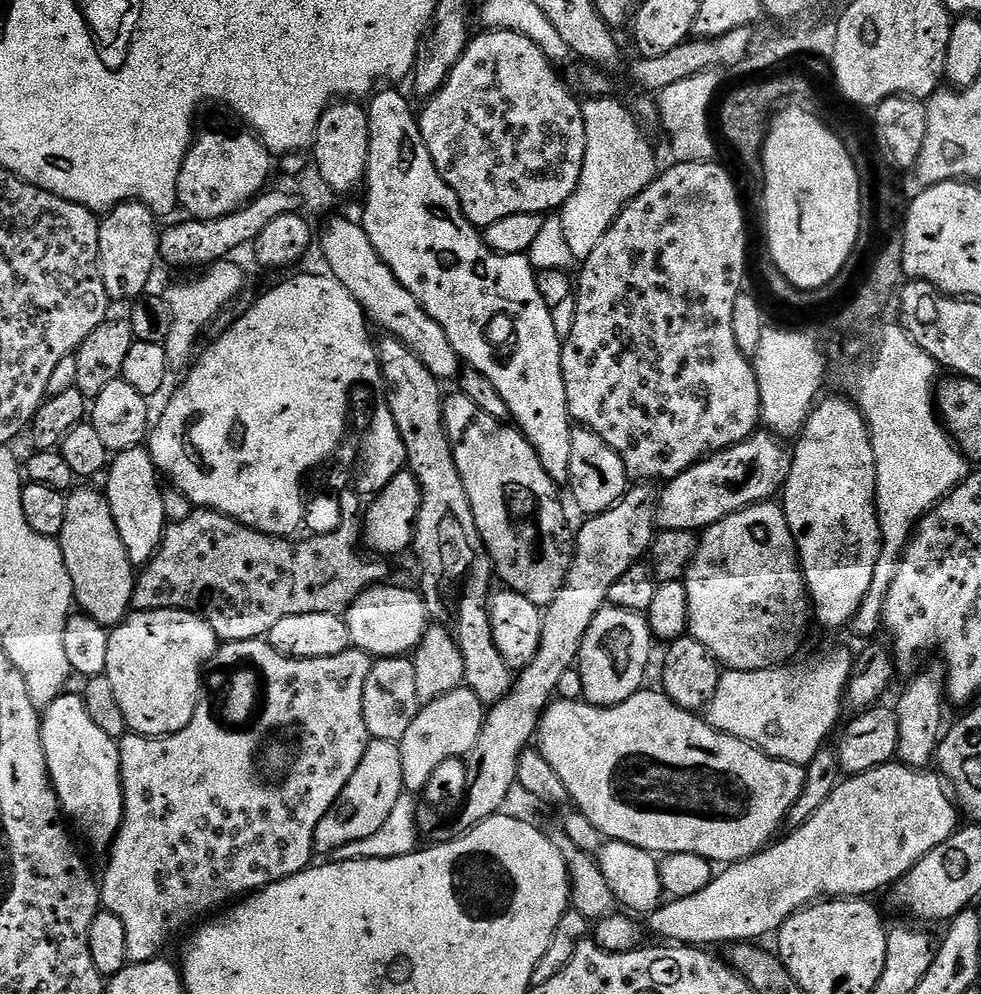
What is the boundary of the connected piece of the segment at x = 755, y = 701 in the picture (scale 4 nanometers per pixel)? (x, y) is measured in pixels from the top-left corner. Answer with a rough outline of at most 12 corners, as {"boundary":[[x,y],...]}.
{"boundary":[[854,656],[725,671],[719,732],[808,765],[845,711]]}

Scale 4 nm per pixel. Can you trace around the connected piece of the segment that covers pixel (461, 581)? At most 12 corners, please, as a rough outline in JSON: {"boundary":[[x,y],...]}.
{"boundary":[[378,344],[386,402],[420,487],[411,547],[464,684],[491,706],[514,672],[494,646],[494,569],[444,429],[442,382]]}

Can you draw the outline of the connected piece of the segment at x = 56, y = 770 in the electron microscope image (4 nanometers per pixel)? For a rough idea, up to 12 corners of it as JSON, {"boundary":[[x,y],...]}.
{"boundary":[[80,694],[40,717],[63,815],[107,853],[124,817],[119,743]]}

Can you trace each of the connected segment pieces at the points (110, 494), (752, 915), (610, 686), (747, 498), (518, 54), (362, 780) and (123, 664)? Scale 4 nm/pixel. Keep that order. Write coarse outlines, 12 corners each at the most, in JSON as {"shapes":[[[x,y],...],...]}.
{"shapes":[[[141,446],[115,453],[106,495],[133,566],[164,543],[162,476]],[[935,771],[848,776],[814,818],[647,917],[731,946],[895,885],[957,831]],[[598,610],[578,661],[583,699],[615,708],[645,687],[647,615]],[[767,430],[659,489],[656,523],[699,533],[783,489],[792,452]],[[481,31],[420,133],[483,230],[582,178],[577,93],[522,34]],[[369,739],[314,830],[327,854],[377,834],[405,792],[399,743]],[[133,611],[106,670],[128,732],[194,718],[218,647],[204,617]]]}

